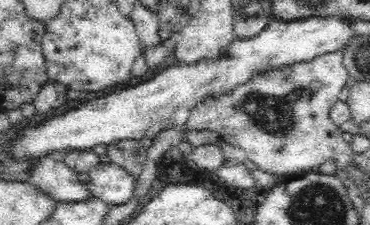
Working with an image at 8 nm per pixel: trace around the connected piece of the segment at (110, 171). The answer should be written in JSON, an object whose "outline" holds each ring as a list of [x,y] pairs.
{"outline":[[[100,162],[95,169],[76,174],[76,179],[109,207],[127,203],[136,189],[130,174],[112,162]]]}

